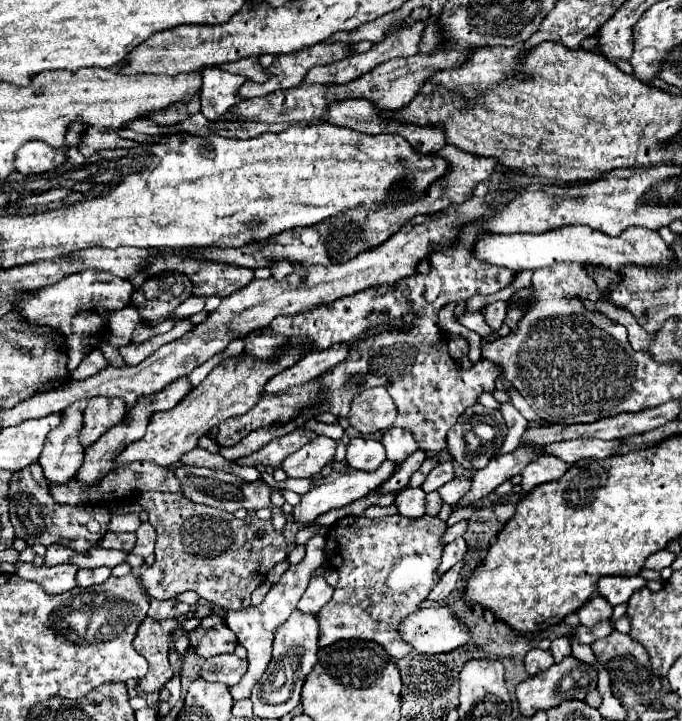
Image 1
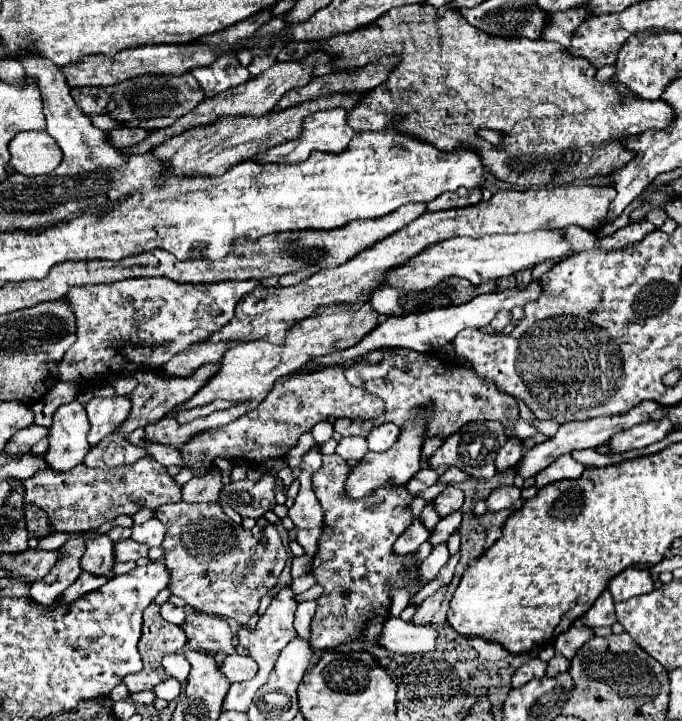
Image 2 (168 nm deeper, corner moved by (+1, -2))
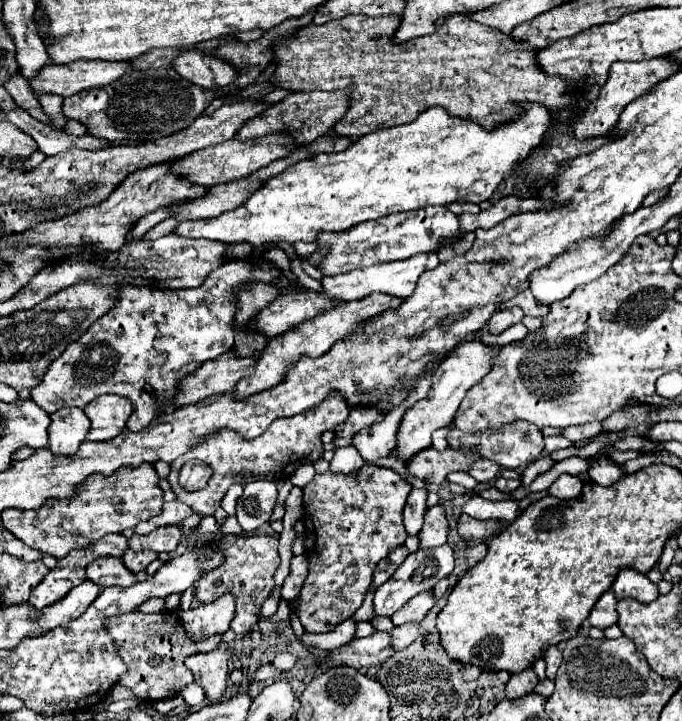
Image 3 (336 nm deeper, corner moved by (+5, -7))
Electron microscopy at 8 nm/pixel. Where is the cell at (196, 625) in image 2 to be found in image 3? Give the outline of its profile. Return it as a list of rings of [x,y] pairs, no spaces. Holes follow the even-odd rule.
[[[231,594],[221,596],[211,604],[201,604],[187,612],[181,612],[181,624],[189,640],[205,640],[229,630],[229,622],[235,612],[235,600]]]

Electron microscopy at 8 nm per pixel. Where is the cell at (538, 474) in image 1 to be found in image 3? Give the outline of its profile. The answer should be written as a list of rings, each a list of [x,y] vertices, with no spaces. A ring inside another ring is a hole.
[[[561,474],[551,486],[549,486],[549,494],[551,496],[557,496],[561,500],[571,500],[571,498],[577,498],[581,494],[581,478],[577,476],[571,476],[571,474]]]

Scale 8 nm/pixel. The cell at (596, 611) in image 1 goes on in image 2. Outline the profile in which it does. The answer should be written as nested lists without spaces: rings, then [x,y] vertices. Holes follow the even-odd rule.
[[[603,591],[603,595],[599,595],[599,599],[593,603],[591,611],[581,617],[581,623],[587,627],[611,627],[615,621],[615,603],[609,591]]]

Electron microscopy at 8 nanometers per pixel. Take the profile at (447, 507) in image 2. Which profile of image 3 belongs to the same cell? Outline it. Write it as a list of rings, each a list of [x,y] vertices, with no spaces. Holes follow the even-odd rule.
[[[437,504],[427,510],[425,522],[421,528],[421,548],[435,548],[447,542],[447,516],[445,516],[445,506]]]

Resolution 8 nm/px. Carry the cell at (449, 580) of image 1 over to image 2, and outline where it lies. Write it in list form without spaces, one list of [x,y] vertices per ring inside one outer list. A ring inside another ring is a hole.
[[[443,589],[443,591],[437,591],[437,593],[431,595],[431,597],[427,597],[427,599],[419,605],[419,609],[417,609],[415,617],[411,619],[411,623],[415,623],[415,625],[427,625],[427,623],[433,619],[435,611],[439,609],[439,605],[441,605],[441,601],[443,601],[443,595],[445,595],[445,589]]]

